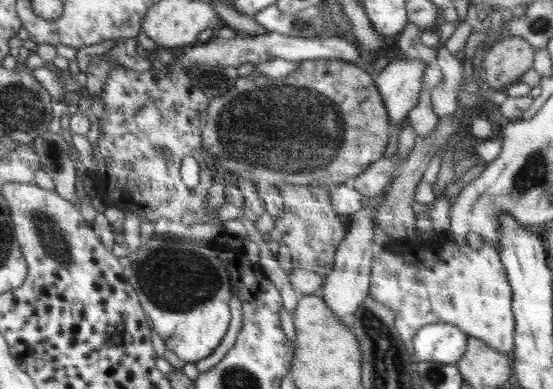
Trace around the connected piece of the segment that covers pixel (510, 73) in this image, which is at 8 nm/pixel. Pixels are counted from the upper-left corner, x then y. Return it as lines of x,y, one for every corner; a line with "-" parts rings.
515,35
493,44
482,62
487,78
485,88
490,92
505,91
518,82
532,69
536,50
530,42

